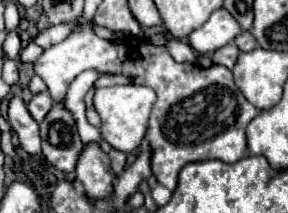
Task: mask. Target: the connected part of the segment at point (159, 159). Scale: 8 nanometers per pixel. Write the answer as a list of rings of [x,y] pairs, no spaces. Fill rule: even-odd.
[[[91,23],[79,33],[71,33],[61,43],[51,45],[33,63],[35,73],[47,83],[47,91],[53,101],[63,101],[69,83],[85,69],[97,69],[107,75],[131,77],[137,85],[147,85],[157,93],[157,101],[151,109],[149,129],[145,141],[153,153],[151,171],[155,179],[169,191],[177,187],[179,171],[193,161],[219,159],[235,163],[245,157],[245,127],[259,113],[235,87],[233,73],[223,65],[199,67],[195,63],[177,63],[165,47],[157,47],[147,39],[107,41],[91,31]],[[137,49],[151,49],[151,59],[141,57]]]

